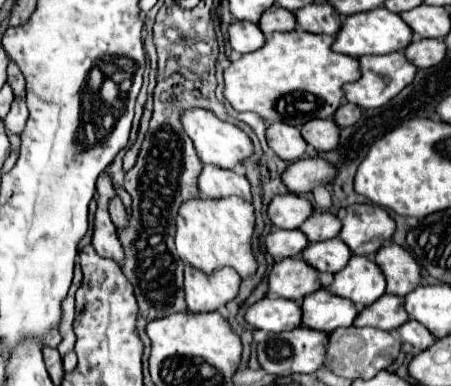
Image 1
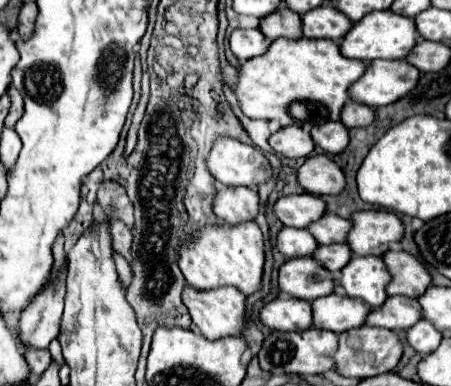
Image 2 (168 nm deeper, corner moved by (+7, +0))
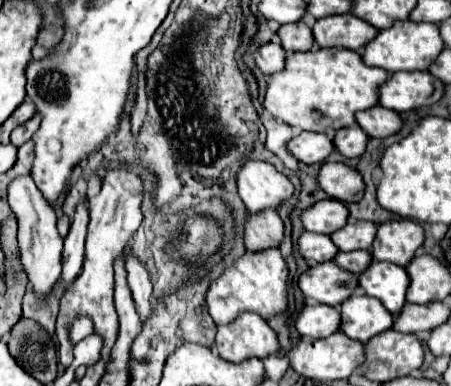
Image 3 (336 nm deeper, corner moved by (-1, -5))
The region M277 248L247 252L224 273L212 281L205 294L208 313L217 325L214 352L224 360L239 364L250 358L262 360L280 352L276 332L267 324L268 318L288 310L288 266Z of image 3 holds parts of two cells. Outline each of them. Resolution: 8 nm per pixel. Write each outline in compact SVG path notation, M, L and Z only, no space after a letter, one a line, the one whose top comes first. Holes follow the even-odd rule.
M277 248L247 252L235 263L224 269L224 273L212 281L205 294L205 305L216 325L234 322L237 316L251 312L265 321L288 310L288 266Z
M251 312L240 314L234 322L217 325L214 352L224 360L239 364L250 358L262 360L280 352L276 332Z

